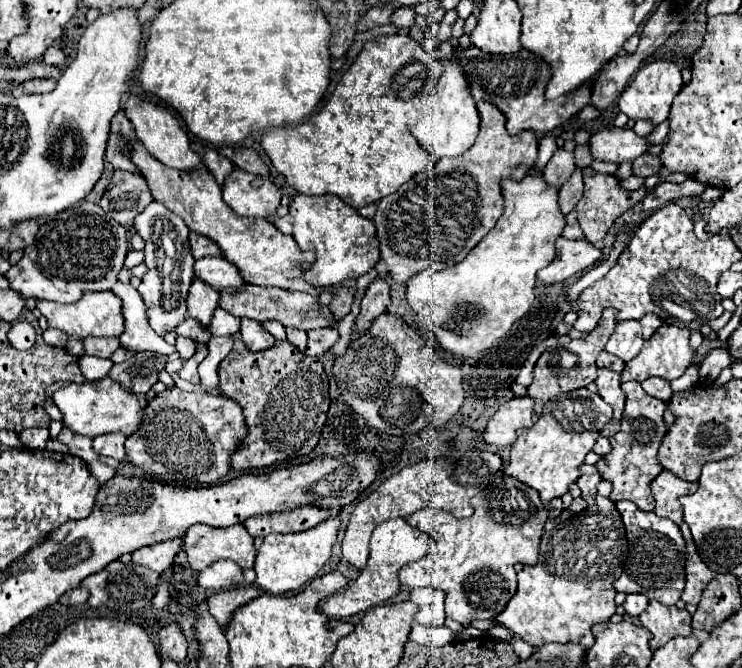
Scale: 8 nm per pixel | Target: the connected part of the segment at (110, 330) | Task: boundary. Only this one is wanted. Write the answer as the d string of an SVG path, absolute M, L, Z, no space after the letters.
M112 291L84 293L84 297L78 303L68 303L68 305L40 299L36 307L48 319L48 327L54 327L54 329L60 329L60 331L68 333L68 345L64 349L72 355L78 355L78 357L84 355L82 339L92 337L92 335L94 337L120 337L120 333L124 331L122 305L120 305L120 299Z

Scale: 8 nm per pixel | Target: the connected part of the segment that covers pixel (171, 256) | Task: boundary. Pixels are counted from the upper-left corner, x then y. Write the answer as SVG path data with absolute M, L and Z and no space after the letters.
M152 201L134 221L136 231L144 237L146 249L144 249L144 263L148 267L148 273L142 277L142 283L138 287L138 293L148 309L148 323L150 327L162 337L168 331L172 331L176 325L180 325L186 317L186 297L188 289L192 285L194 273L194 257L190 253L188 245L188 227L186 223L176 217L172 211L168 211L158 201Z

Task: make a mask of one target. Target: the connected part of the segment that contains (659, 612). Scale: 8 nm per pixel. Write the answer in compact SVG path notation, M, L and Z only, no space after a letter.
M650 601L646 611L638 617L642 627L652 633L650 639L650 649L658 649L664 643L668 643L676 635L692 635L694 629L690 625L692 617L686 609L678 607L668 607L658 601Z

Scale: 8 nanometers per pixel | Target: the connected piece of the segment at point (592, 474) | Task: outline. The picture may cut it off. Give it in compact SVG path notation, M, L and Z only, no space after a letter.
M580 465L580 479L576 481L578 487L582 489L582 497L586 499L588 505L594 505L594 497L596 497L596 485L600 481L600 473L596 471L594 465Z

